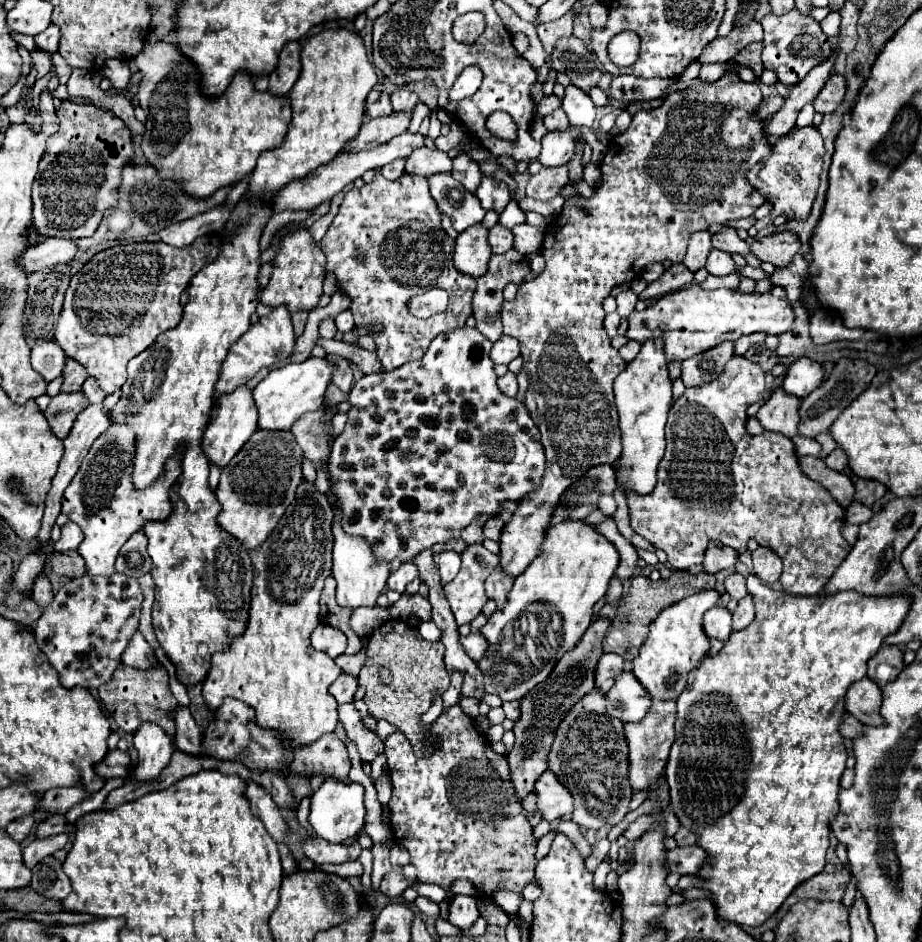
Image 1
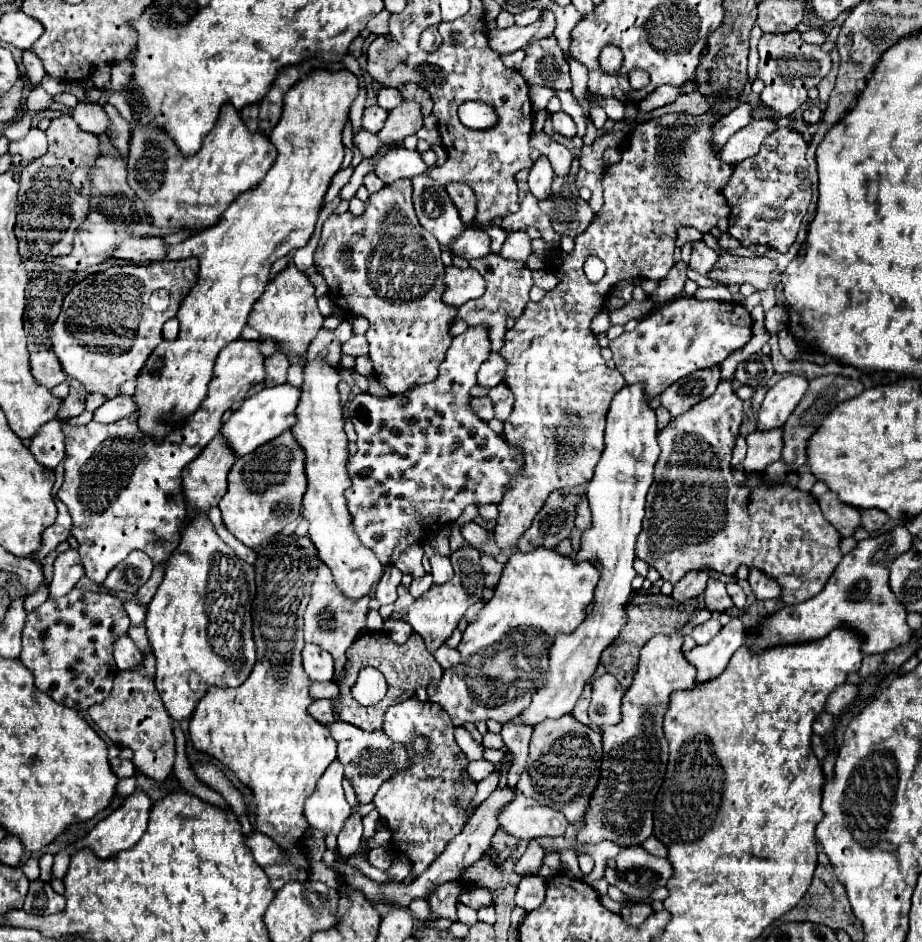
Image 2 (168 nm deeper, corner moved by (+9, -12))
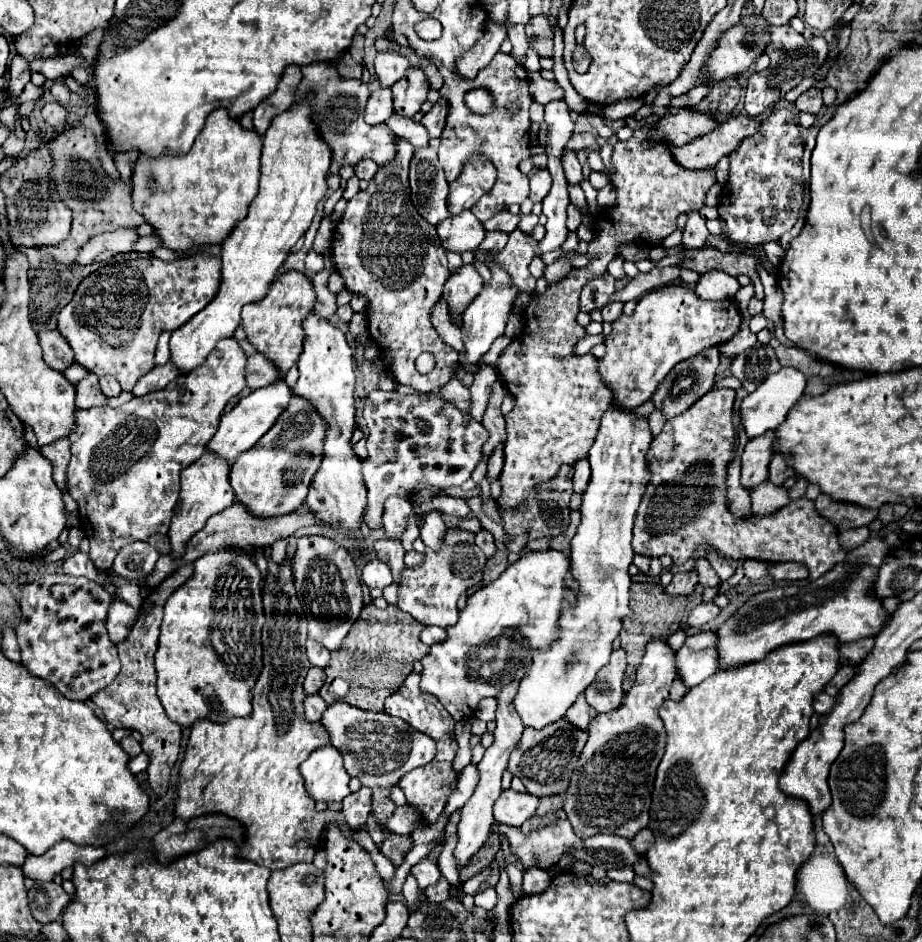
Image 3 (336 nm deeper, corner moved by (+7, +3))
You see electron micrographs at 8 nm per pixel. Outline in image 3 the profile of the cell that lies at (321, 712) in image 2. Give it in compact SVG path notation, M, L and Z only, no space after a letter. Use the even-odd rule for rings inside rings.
M311 694L305 698L305 718L311 722L321 720L321 714L325 712L327 702L319 694Z

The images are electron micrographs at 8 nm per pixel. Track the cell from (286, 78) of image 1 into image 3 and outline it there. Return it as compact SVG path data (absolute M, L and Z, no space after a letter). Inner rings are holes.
M289 64L277 84L277 90L267 96L255 110L253 110L253 124L255 124L255 130L259 134L265 134L265 130L269 128L271 120L285 112L293 100L295 100L295 92L297 92L297 86L299 86L299 80L301 80L301 68L297 64Z

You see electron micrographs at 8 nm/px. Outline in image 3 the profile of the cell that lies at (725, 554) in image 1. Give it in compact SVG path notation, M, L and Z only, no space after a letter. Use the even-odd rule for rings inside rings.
M689 570L689 572L679 572L679 574L675 574L673 580L671 580L671 584L669 584L665 590L667 590L671 596L679 596L679 594L689 596L689 594L695 590L697 584L699 584L699 576L695 574L695 570Z

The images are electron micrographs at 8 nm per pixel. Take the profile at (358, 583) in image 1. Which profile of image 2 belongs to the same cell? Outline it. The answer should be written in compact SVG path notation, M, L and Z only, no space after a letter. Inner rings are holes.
M315 357L303 363L303 385L301 403L297 405L297 423L293 435L305 449L307 461L307 493L303 497L303 517L309 521L309 535L317 547L317 557L333 571L335 583L349 599L361 599L371 595L377 581L383 575L383 565L369 551L351 527L351 515L347 509L345 489L351 485L347 461L349 461L349 439L343 431L345 417L339 399L339 371L327 363L325 357Z

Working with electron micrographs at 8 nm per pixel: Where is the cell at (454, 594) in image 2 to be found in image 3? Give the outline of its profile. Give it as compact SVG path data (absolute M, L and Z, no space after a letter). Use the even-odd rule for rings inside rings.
M451 528L447 530L445 536L445 546L439 552L431 552L427 548L425 552L425 562L417 568L407 568L403 572L403 580L399 584L399 610L411 614L417 622L429 626L453 626L459 620L459 610L457 610L457 600L459 596L481 582L483 568L485 568L487 558L483 556L481 548L475 546L475 534L461 530L461 528Z

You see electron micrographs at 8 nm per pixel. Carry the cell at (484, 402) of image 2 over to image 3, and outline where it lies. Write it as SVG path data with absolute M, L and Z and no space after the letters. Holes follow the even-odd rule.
M457 378L449 380L449 384L445 384L439 392L443 392L443 396L447 396L447 400L451 400L459 410L469 412L469 408L471 408L471 392Z

